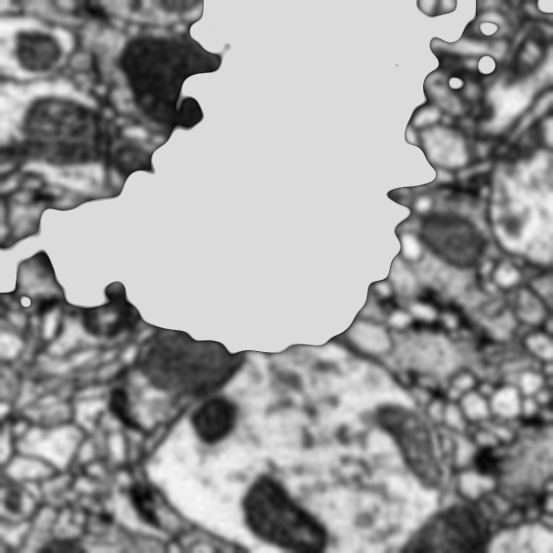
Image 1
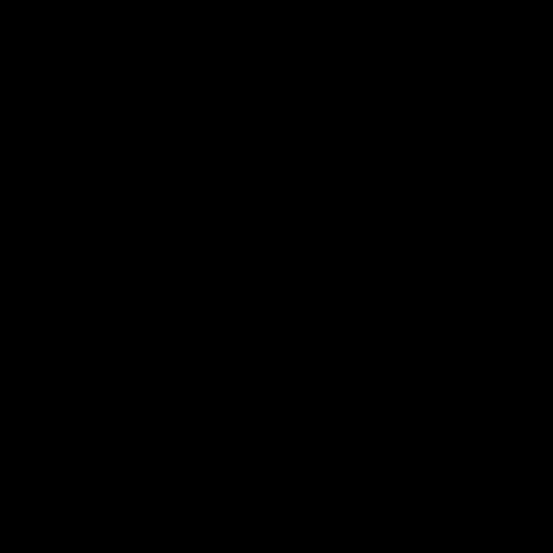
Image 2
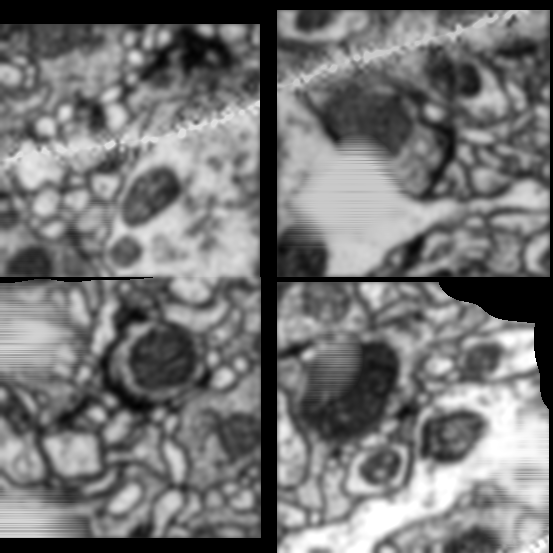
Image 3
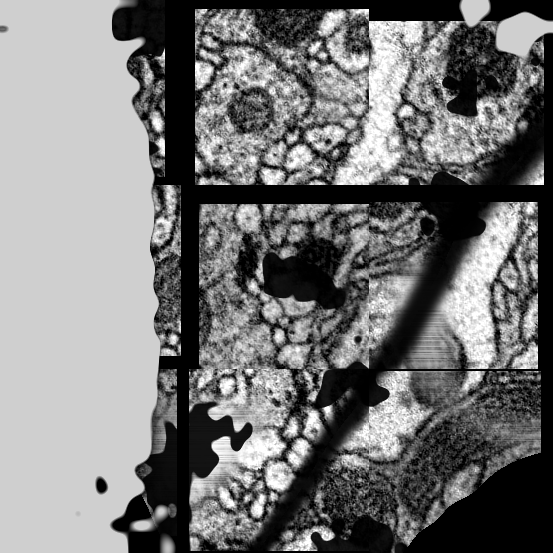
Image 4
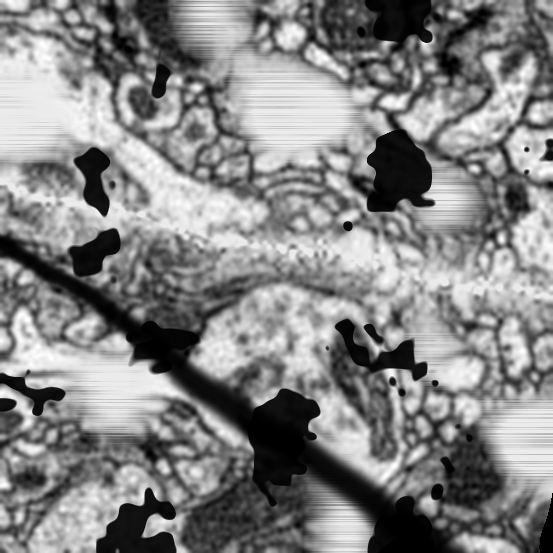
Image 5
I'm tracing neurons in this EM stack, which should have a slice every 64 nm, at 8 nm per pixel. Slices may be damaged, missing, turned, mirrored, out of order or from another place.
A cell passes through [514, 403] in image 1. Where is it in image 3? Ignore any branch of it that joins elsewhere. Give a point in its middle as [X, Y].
[46, 204]

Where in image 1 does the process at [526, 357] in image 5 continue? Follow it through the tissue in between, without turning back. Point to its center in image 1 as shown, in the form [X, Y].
[539, 344]

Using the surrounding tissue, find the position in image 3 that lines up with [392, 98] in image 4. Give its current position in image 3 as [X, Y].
[387, 530]

